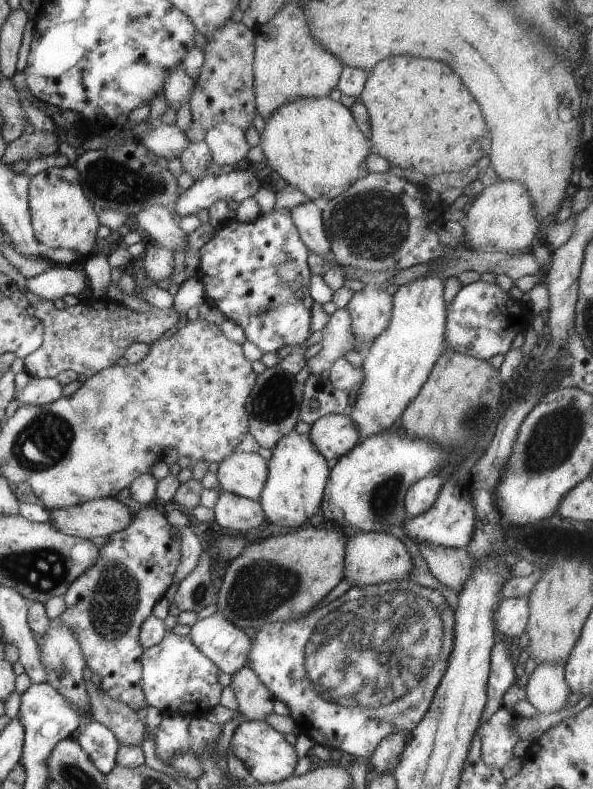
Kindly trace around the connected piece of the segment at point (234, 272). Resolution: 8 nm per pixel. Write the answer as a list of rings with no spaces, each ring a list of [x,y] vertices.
[[[271,209],[268,213],[261,213],[252,223],[240,223],[237,220],[223,223],[215,230],[213,238],[197,251],[199,280],[203,283],[205,301],[217,307],[225,318],[239,325],[246,340],[255,344],[262,354],[277,351],[289,344],[301,347],[311,333],[310,308],[315,301],[310,289],[314,277],[309,274],[307,267],[309,251],[300,239],[287,209]]]

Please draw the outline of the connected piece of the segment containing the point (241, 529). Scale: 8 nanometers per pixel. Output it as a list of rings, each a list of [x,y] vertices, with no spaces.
[[[219,492],[212,511],[213,522],[235,534],[244,534],[251,528],[266,524],[259,502],[229,493]]]

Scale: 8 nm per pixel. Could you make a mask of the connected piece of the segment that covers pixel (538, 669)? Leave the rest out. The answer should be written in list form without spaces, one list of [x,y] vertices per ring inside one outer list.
[[[537,663],[524,685],[526,700],[538,713],[554,713],[565,705],[570,690],[564,679],[563,663]]]

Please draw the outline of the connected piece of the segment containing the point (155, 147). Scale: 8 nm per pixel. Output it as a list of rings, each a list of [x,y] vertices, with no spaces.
[[[158,121],[145,137],[139,139],[145,148],[149,149],[155,156],[166,158],[175,158],[186,147],[188,143],[184,132],[175,125],[165,125]]]

